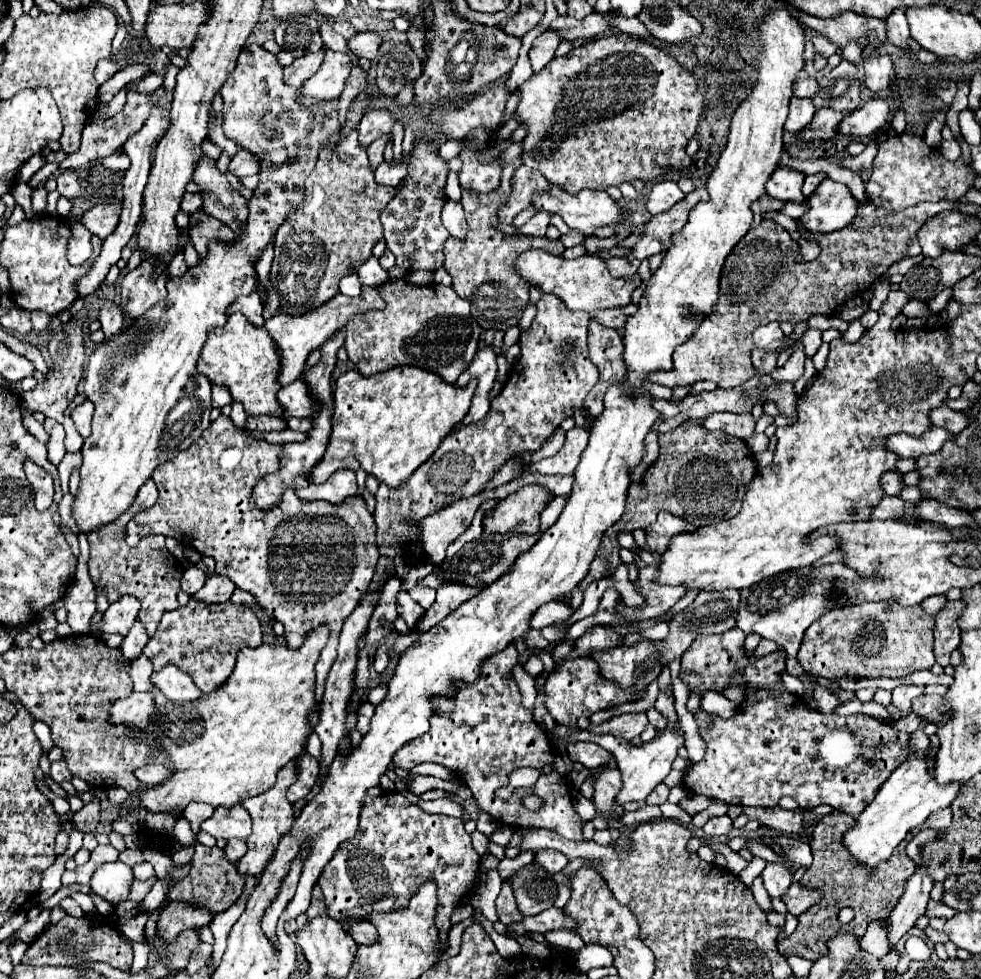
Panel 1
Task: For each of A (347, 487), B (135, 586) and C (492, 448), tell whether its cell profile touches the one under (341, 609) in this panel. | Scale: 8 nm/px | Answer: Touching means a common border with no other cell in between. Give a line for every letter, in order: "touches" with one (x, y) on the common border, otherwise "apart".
A: touches (322, 499)
B: touches (143, 507)
C: touches (375, 523)

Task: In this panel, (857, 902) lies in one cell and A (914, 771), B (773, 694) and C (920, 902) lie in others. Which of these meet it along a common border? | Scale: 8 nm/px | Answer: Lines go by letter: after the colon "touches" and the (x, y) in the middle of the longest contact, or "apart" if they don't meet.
A: touches (855, 860)
B: touches (845, 813)
C: touches (901, 895)

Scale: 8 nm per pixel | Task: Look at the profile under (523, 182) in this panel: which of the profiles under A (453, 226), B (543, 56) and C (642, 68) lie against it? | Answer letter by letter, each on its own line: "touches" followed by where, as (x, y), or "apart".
A: apart
B: apart
C: touches (539, 172)

